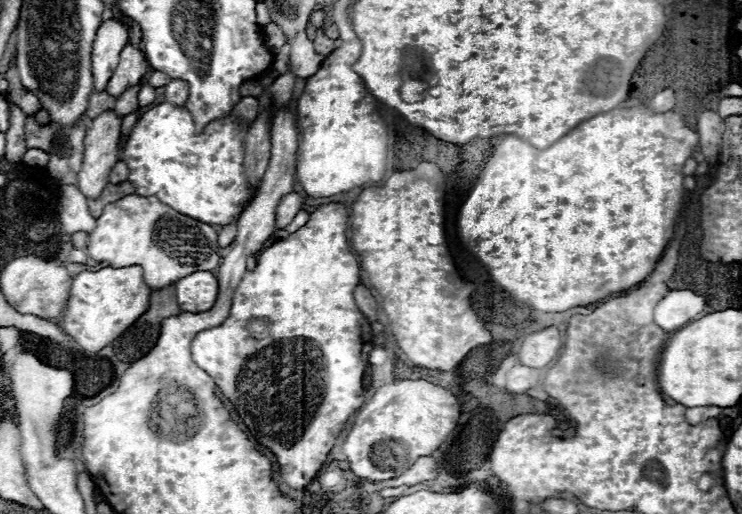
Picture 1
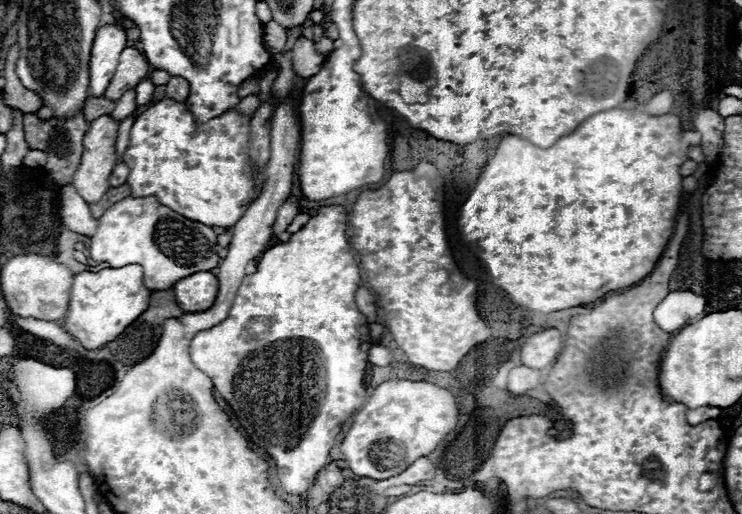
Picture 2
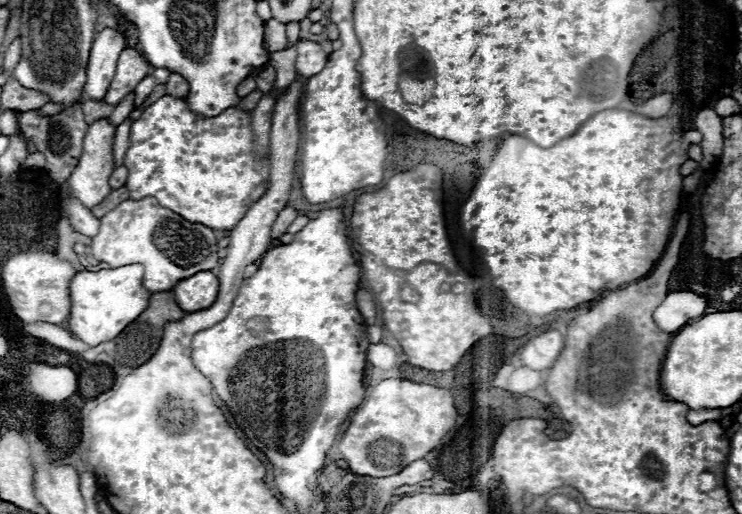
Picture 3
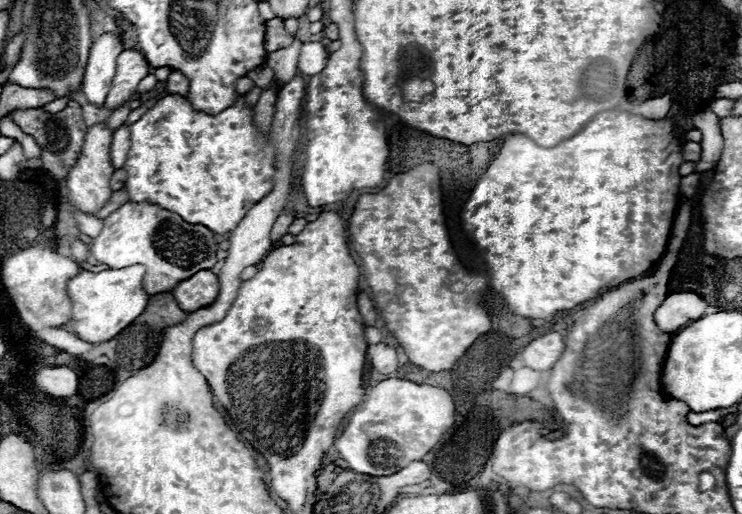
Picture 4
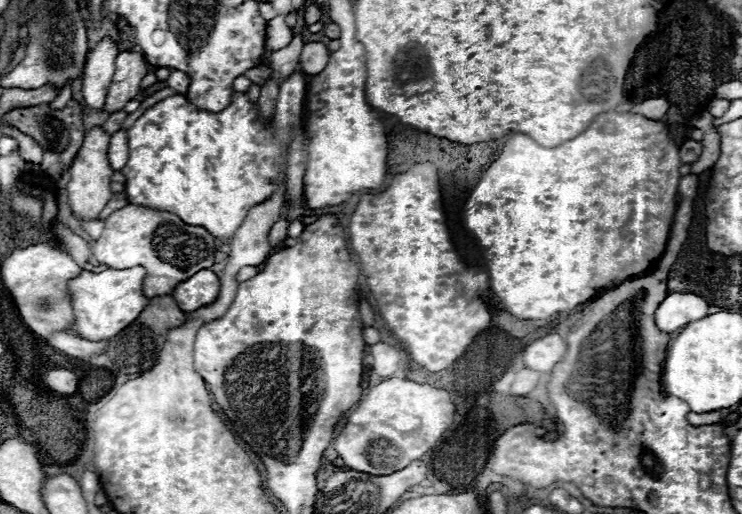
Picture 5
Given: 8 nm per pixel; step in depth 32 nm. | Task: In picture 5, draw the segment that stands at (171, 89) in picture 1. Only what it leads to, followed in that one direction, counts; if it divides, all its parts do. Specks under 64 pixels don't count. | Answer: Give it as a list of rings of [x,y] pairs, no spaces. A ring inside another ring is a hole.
[[[174,70],[168,78],[168,86],[174,88],[176,92],[180,92],[180,94],[186,94],[190,82],[192,82],[192,76],[188,76],[186,72],[180,72],[180,70]]]

